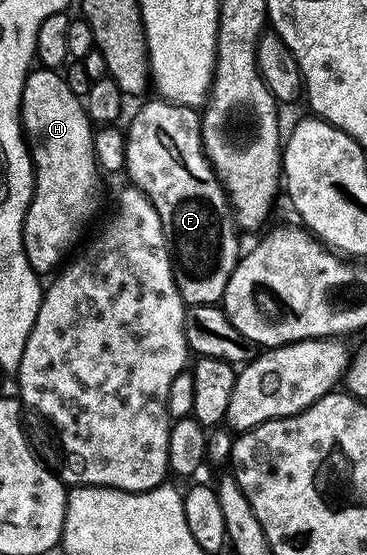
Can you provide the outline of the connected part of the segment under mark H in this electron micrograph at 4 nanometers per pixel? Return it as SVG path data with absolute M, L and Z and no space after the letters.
M42 66L27 74L19 98L19 117L23 120L24 133L29 137L31 160L35 163L35 197L29 206L23 227L25 254L34 272L54 273L64 263L63 255L78 242L79 235L83 232L83 223L93 219L99 208L99 200L95 197L97 165L93 150L93 121L87 117L81 97L69 90L64 77L56 69Z

